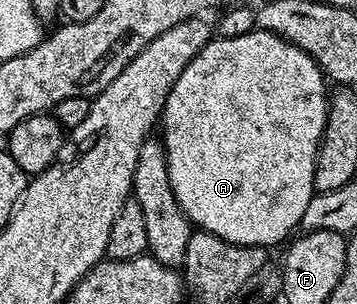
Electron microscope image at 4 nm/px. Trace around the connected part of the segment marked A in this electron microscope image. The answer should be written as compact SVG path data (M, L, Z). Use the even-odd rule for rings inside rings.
M255 29L244 33L244 37L231 39L214 37L204 45L204 49L196 53L194 60L184 69L184 73L180 73L176 85L172 85L168 93L160 120L160 132L162 131L160 142L166 148L168 179L172 181L172 191L176 193L176 201L197 230L207 231L236 245L267 249L273 249L277 243L285 244L295 234L296 228L304 217L304 209L308 209L308 201L312 201L312 197L316 194L314 170L318 164L318 148L322 146L322 140L326 134L328 106L326 85L328 86L328 79L312 56L304 49L298 48L296 44L290 43L279 35L274 35L271 31Z

